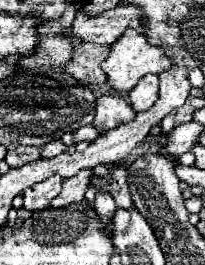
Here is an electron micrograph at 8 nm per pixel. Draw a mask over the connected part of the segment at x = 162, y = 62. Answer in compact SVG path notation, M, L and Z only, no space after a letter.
M126 30L118 38L118 42L112 44L108 58L102 62L102 70L104 70L106 78L108 78L106 80L108 86L112 90L120 92L120 94L126 94L126 92L130 92L138 84L138 80L142 76L146 76L146 74L162 74L162 72L166 72L170 68L170 64L172 64L170 58L158 46L152 46L146 40L144 34L140 34L136 30Z

